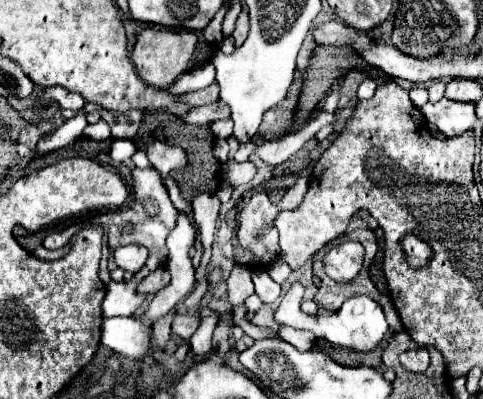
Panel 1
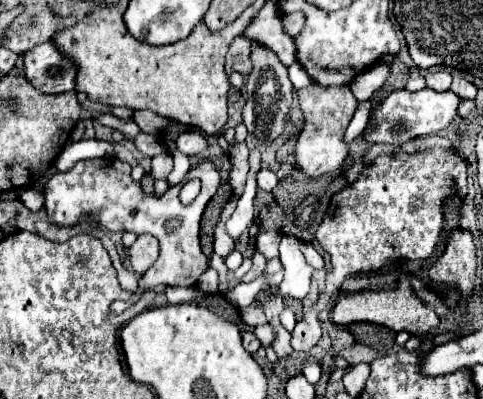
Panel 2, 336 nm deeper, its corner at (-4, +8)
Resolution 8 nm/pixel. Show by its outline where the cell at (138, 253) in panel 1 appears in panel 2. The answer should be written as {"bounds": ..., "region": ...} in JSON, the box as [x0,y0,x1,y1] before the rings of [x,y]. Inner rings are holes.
{"bounds":[128,234,158,276],"region":[[[140,234],[136,242],[128,248],[128,254],[134,272],[142,276],[158,258],[158,240],[150,234]]]}

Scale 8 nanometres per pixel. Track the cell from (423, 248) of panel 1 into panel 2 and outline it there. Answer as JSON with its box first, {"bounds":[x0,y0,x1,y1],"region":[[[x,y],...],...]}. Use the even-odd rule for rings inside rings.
{"bounds":[316,144,466,292],"region":[[[376,144],[366,154],[366,168],[360,178],[350,184],[346,190],[334,194],[330,200],[330,210],[316,230],[316,240],[330,254],[330,268],[326,272],[326,290],[338,292],[342,280],[350,274],[366,274],[372,270],[380,270],[388,264],[398,264],[402,258],[408,260],[426,260],[432,256],[440,232],[444,228],[442,216],[442,200],[454,194],[452,184],[458,184],[460,198],[466,196],[466,164],[454,152],[434,148],[426,152],[406,154],[396,146]]]}

